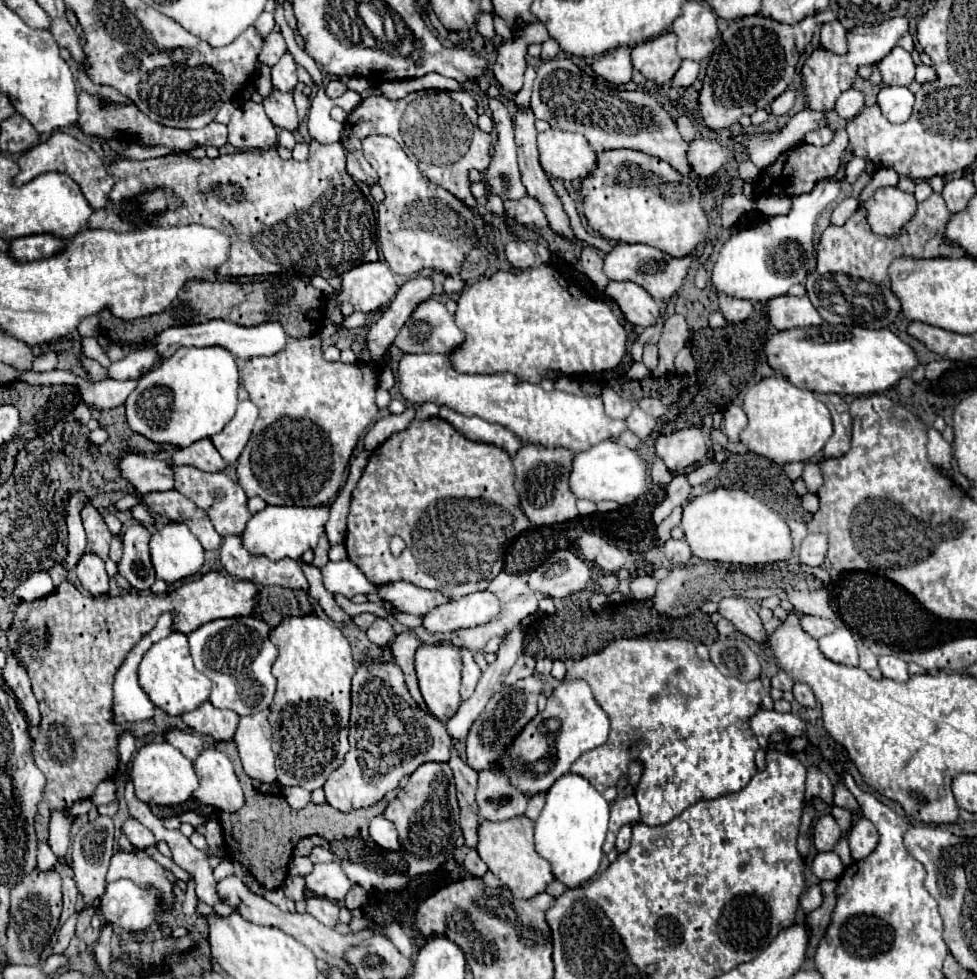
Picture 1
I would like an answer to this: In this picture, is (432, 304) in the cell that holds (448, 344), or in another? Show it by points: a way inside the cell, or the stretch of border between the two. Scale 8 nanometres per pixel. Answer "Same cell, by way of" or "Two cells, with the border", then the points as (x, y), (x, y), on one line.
Same cell, by way of (448, 323)

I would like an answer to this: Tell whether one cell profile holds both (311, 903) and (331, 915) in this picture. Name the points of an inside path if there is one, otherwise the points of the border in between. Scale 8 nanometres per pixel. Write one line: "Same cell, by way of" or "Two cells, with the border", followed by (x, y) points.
Same cell, by way of (321, 915)

